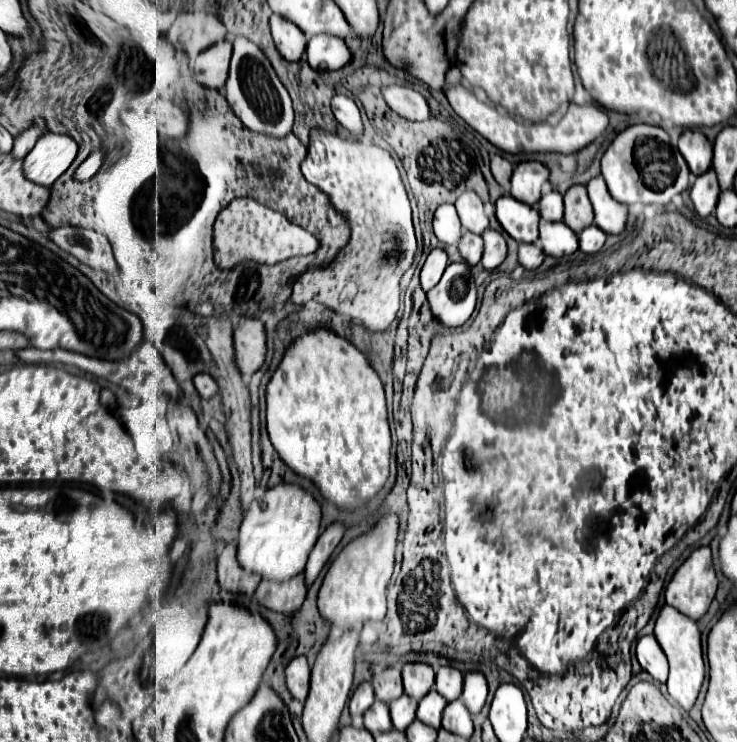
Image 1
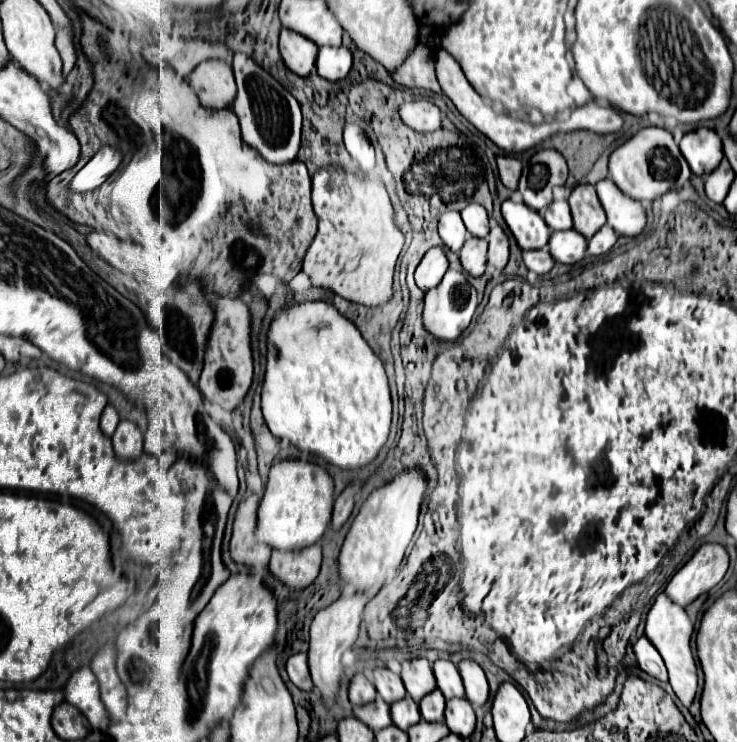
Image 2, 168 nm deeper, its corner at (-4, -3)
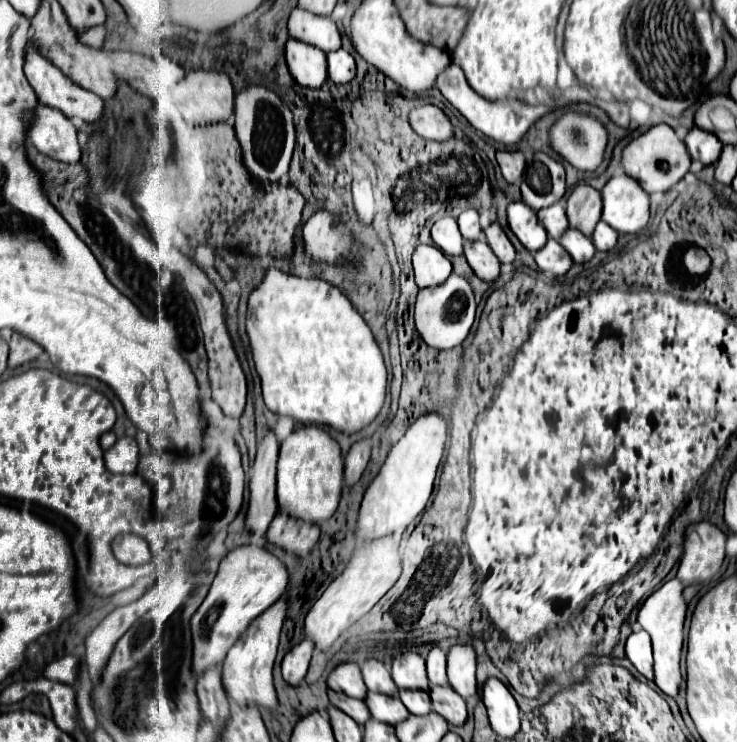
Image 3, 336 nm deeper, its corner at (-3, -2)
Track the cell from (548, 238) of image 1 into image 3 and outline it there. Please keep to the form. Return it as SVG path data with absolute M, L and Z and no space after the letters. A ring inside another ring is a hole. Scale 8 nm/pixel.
M568 229L562 237L560 237L560 243L562 247L570 253L570 257L576 261L576 263L584 263L584 261L590 261L596 253L596 247L592 243L590 237L582 235L580 231L576 229Z

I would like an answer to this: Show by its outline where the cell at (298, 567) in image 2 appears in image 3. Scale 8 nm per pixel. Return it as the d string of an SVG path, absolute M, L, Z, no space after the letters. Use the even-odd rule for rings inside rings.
M276 511L270 527L268 527L268 541L280 545L282 549L294 555L308 555L314 543L320 537L320 525L314 523L300 523L300 519L288 519L284 511Z

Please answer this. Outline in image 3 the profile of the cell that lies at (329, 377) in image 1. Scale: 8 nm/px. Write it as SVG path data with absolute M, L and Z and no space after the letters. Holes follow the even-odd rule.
M268 267L266 273L264 273L262 283L248 297L246 329L248 329L248 339L250 339L250 347L252 347L254 365L256 365L256 371L260 375L260 381L262 381L264 401L266 401L268 409L274 411L276 415L288 415L288 417L294 417L300 423L324 423L324 425L332 425L332 427L338 427L342 431L352 433L352 431L364 429L380 413L384 397L386 397L386 367L384 367L384 359L382 359L382 353L380 353L380 349L378 349L378 345L376 345L376 341L372 337L370 327L366 325L362 315L354 309L350 299L338 287L332 287L332 285L328 285L328 281L322 281L322 279L316 279L316 277L302 279L302 277L284 273L284 271L276 269L276 267Z

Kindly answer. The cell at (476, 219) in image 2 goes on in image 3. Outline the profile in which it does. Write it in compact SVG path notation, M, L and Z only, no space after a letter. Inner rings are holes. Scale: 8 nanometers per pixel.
M466 209L458 215L458 227L460 227L460 233L466 241L476 241L480 237L480 221L478 221L478 213L474 209Z

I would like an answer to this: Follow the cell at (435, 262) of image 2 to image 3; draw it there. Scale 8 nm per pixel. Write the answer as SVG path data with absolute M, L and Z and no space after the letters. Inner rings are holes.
M418 245L412 255L412 263L418 287L440 285L452 273L452 263L434 245Z

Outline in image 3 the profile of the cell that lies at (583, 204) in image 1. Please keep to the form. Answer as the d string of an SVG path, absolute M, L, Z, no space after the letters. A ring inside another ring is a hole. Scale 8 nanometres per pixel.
M578 185L566 201L566 215L568 215L570 227L590 237L602 215L600 191L596 191L590 185Z

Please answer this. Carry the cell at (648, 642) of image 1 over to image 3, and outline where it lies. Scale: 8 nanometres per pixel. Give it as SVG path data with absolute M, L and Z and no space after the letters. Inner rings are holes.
M634 631L626 641L626 657L632 661L638 673L642 673L646 679L652 679L652 645L650 635L646 631Z

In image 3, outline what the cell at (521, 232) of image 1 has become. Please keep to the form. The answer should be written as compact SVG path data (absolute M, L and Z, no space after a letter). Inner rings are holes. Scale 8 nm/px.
M522 201L510 203L508 225L514 231L514 235L520 239L520 243L532 253L536 253L540 247L544 247L544 243L548 239L536 213L528 205L524 205Z

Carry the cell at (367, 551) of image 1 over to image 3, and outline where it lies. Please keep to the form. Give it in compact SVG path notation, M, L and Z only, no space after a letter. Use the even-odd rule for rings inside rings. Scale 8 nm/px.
M430 411L420 415L408 427L404 437L392 445L382 469L368 485L366 495L362 499L356 529L356 537L360 541L378 539L390 533L402 533L424 511L434 487L436 469L444 453L446 433L448 433L446 417L436 411Z

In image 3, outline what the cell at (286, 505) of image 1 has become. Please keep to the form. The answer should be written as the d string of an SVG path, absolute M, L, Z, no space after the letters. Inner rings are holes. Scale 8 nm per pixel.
M298 425L292 435L288 435L282 441L280 447L280 459L278 459L278 505L286 509L288 515L312 521L312 523L322 523L332 517L332 513L338 507L340 493L342 493L342 479L344 479L344 457L340 443L328 435L324 427L308 427L308 425Z

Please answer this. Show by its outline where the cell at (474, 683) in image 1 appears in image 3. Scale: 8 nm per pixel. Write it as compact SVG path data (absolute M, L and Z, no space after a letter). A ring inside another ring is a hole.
M456 643L450 647L448 683L464 699L476 695L476 651L470 643Z

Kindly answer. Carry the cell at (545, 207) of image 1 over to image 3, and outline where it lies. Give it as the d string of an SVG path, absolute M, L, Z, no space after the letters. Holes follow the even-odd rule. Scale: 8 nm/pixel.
M562 203L540 209L538 219L544 225L544 229L548 231L548 235L554 237L554 239L560 239L564 235L564 231L568 229L568 217L566 217L566 211L564 211Z

